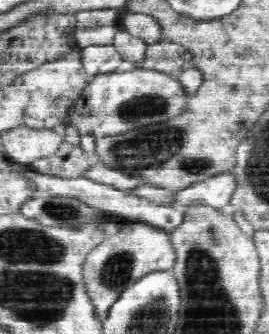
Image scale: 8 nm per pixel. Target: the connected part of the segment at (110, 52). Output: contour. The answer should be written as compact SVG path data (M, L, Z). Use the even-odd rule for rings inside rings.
M88 44L80 49L83 67L90 78L113 73L123 60L123 56L113 44Z

